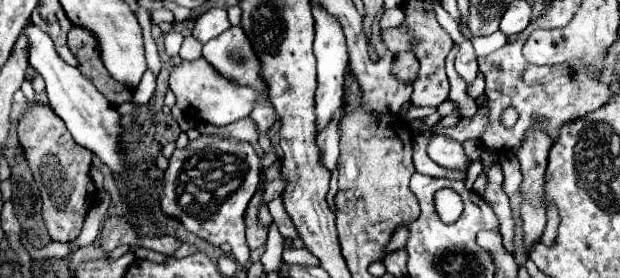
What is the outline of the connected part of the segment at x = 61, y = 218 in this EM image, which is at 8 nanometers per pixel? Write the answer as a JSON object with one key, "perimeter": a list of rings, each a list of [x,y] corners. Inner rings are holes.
{"perimeter":[[[45,104],[29,106],[19,118],[17,132],[19,142],[25,148],[27,164],[41,192],[43,220],[47,224],[47,230],[53,240],[71,242],[73,238],[79,236],[85,214],[95,202],[97,190],[93,180],[89,178],[93,154],[71,138],[61,118],[57,118],[57,114]]]}

